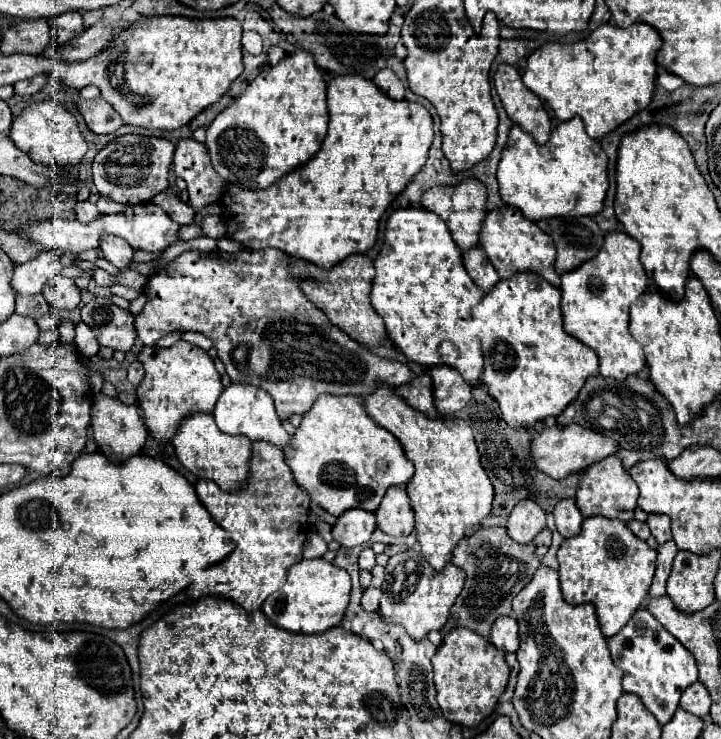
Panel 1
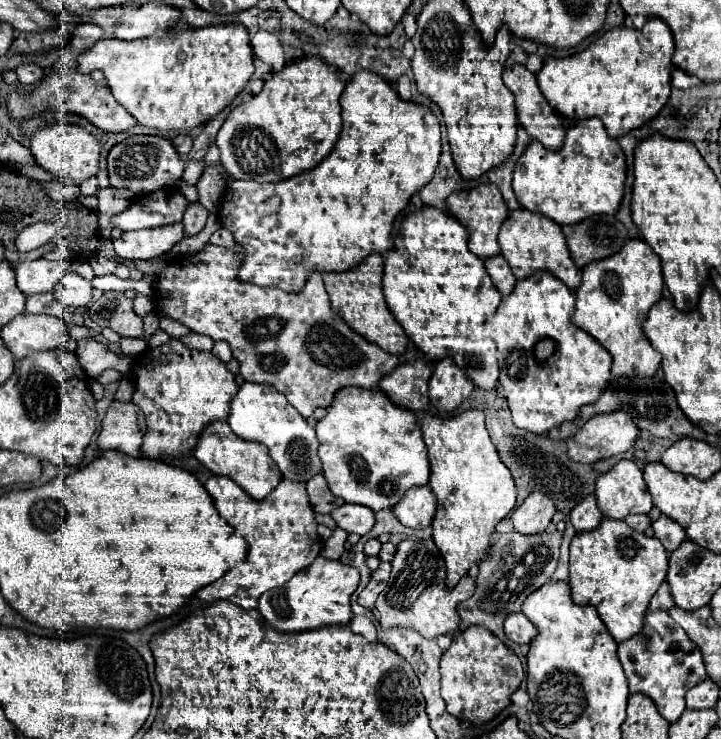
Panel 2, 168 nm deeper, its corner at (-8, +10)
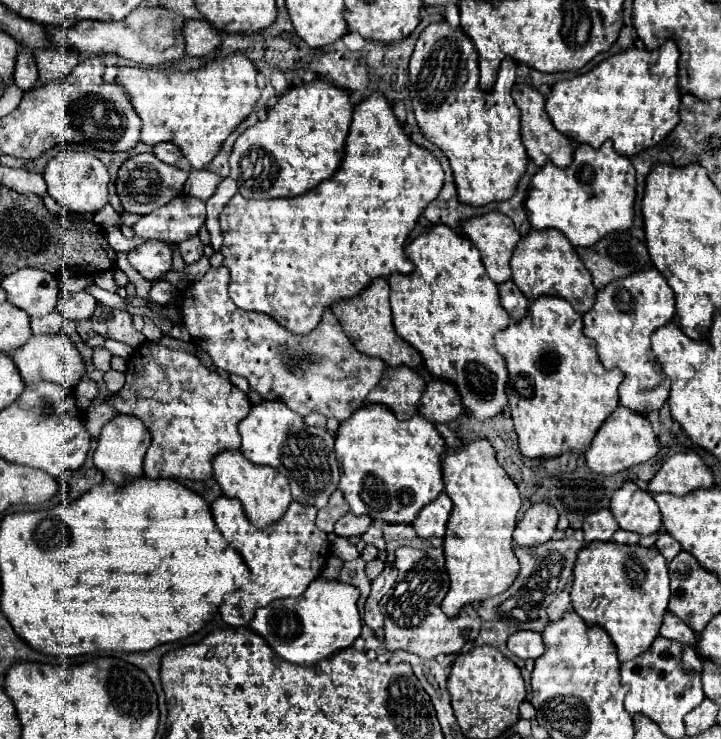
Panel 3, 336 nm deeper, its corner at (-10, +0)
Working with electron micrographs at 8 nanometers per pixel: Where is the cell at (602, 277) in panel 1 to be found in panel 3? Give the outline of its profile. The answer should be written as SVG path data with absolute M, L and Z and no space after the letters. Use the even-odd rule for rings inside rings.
M646 268L624 278L616 278L598 290L594 306L582 316L584 336L594 342L602 364L606 368L620 368L624 380L618 388L622 406L636 412L660 410L670 392L670 380L662 374L652 348L650 334L668 324L674 316L674 292L668 288L666 278L656 268Z

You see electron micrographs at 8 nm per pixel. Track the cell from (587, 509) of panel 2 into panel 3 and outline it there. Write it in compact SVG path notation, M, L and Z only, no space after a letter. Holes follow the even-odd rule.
M608 508L588 514L584 520L584 526L582 526L586 542L594 542L594 540L608 542L616 530L618 530L618 524Z

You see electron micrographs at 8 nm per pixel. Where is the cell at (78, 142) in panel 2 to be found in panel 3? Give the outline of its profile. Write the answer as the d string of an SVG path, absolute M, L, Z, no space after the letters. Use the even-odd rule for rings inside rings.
M64 148L44 168L48 192L70 212L98 212L108 202L108 170L90 152Z

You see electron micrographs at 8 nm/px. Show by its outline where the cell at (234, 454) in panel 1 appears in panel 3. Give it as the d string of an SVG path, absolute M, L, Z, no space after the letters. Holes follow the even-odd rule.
M240 450L218 452L212 458L212 472L214 472L214 480L220 484L220 488L226 496L242 500L248 520L252 524L256 524L258 528L280 520L280 516L286 512L288 504L292 502L288 480L280 472L276 472L272 466L260 466L260 464L246 460Z

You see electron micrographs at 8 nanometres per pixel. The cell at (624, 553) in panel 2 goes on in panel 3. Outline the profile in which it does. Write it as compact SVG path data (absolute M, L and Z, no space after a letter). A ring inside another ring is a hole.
M590 542L578 552L574 564L574 582L570 590L572 608L576 614L594 626L602 626L618 648L618 660L632 660L640 652L648 650L652 640L658 636L662 614L666 612L670 598L670 578L666 558L656 548L644 548L640 544L616 544L616 542Z

